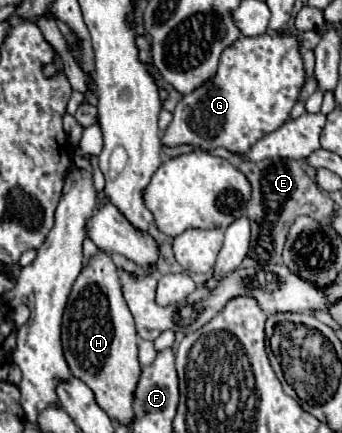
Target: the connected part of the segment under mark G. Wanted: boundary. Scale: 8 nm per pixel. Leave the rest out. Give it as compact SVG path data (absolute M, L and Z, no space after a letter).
M275 31L273 35L263 33L257 37L239 37L235 43L231 43L231 47L223 51L217 73L195 91L183 95L183 99L177 103L173 111L173 121L161 133L161 143L165 147L193 145L201 151L225 147L231 153L247 153L263 135L279 129L285 121L289 121L289 113L297 103L303 85L305 67L295 35Z

